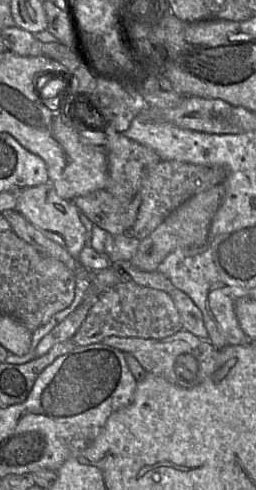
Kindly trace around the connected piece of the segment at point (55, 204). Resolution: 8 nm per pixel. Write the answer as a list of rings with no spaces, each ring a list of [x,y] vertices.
[[[50,182],[16,192],[16,211],[46,238],[62,246],[77,259],[86,244],[86,230],[80,221],[81,211],[73,204],[60,198]]]

